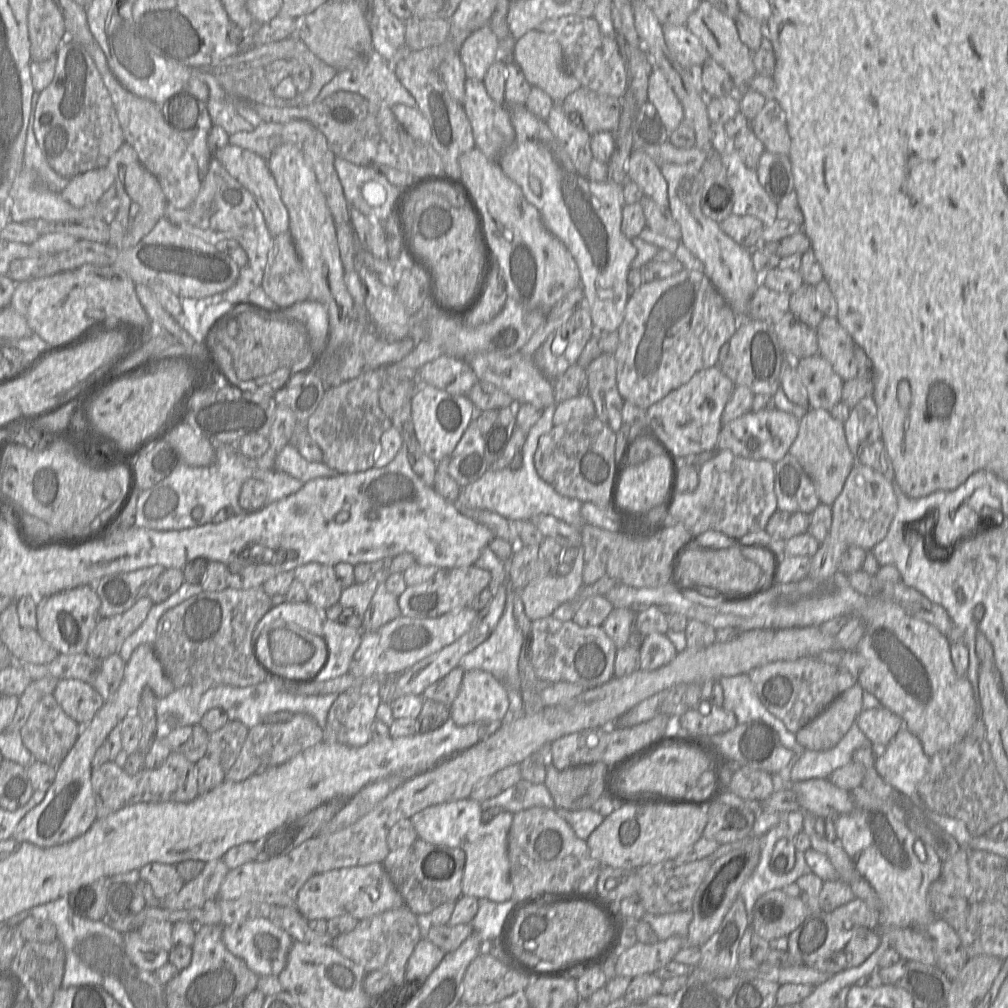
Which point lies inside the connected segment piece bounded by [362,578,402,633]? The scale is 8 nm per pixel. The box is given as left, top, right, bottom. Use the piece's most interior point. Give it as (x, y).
(383, 608)

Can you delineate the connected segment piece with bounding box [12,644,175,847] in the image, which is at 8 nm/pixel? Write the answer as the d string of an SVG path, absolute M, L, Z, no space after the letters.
M139 645L125 663L124 677L117 692L96 713L85 726L73 748L57 767L53 784L46 791L41 803L31 809L18 823L12 838L31 842L40 847L52 847L70 842L85 834L96 818L96 803L91 785L91 762L109 733L130 713L136 712L144 687L150 687L157 699L164 698L175 691L172 682L164 674L155 656L153 647Z

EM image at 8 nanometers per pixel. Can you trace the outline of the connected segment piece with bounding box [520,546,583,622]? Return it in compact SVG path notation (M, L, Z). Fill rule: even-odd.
M582 546L578 548L578 556L574 567L569 574L562 577L554 577L550 574L529 583L520 590L520 597L523 603L525 615L532 622L551 616L555 609L561 604L576 597L583 583L583 551Z

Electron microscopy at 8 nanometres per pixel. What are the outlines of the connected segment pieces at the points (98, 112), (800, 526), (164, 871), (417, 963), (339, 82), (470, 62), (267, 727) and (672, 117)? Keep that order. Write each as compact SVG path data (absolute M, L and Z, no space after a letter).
M72 39L59 46L51 83L40 92L34 116L34 133L42 155L60 176L73 178L106 167L125 142L110 93L88 52Z
M777 510L769 519L765 530L774 538L789 540L808 532L809 525L810 514Z
M152 862L140 868L139 874L151 885L158 901L175 896L185 884L175 865Z
M427 938L420 939L407 961L405 981L424 982L445 954Z
M373 53L367 60L357 64L357 66L349 66L346 69L340 69L335 77L321 89L315 102L322 102L326 97L337 91L358 93L378 107L391 109L393 105L401 103L412 108L418 108L413 95L397 78L395 74L395 65L389 64L388 61L385 61L382 56L377 53Z
M489 25L474 31L459 51L466 77L483 81L489 67L499 59L500 44Z
M303 712L295 713L287 722L260 723L249 729L238 758L225 774L225 780L242 782L267 768L278 766L305 749L323 741L323 736L324 730L318 725L317 721L311 715Z
M656 66L649 77L647 101L655 106L669 138L683 119L684 111L664 72Z

